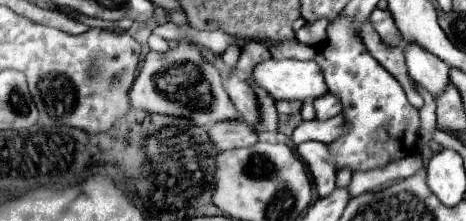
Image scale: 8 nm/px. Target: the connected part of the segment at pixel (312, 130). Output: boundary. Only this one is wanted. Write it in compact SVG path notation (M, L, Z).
M336 115L328 121L302 121L294 133L292 133L292 143L298 147L304 141L322 141L322 143L332 143L336 141L340 135L346 133L346 123L342 115Z

